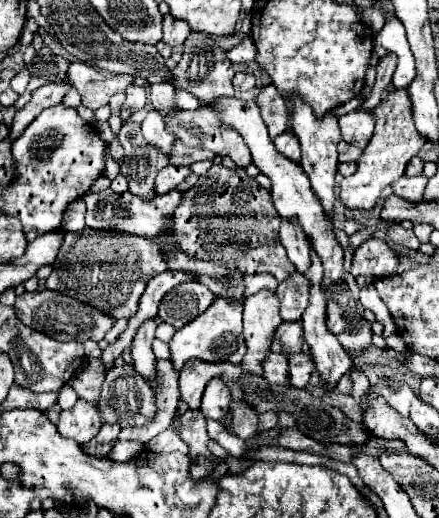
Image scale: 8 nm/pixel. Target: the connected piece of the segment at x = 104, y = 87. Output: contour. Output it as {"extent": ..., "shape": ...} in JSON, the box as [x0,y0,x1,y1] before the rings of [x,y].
{"extent":[69,62,133,110],"shape":[[[73,62],[69,66],[69,82],[81,94],[81,104],[89,110],[105,106],[109,98],[117,92],[123,92],[131,84],[131,80],[133,76],[129,74],[105,76],[83,62]]]}

